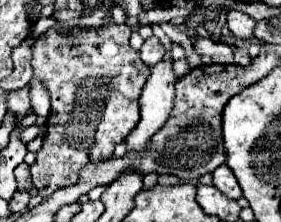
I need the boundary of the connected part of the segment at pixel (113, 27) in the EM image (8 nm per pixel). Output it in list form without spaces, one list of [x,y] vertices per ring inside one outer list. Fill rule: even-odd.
[[[106,22],[98,30],[78,30],[70,40],[66,30],[48,28],[32,52],[32,68],[46,82],[52,96],[52,112],[46,120],[46,134],[36,162],[30,166],[34,188],[42,198],[54,190],[72,186],[82,166],[108,160],[116,144],[124,142],[140,120],[140,94],[150,68],[128,44],[126,24]]]

